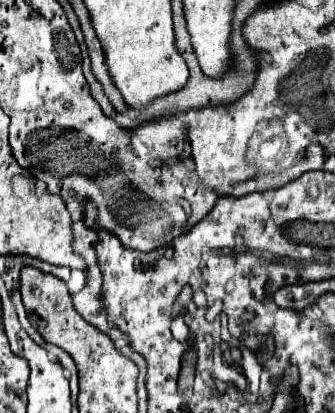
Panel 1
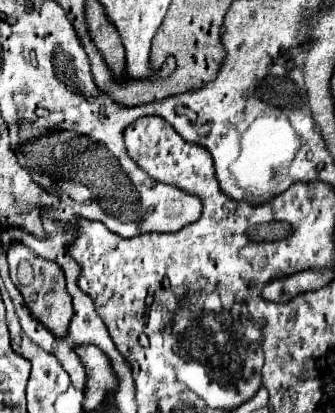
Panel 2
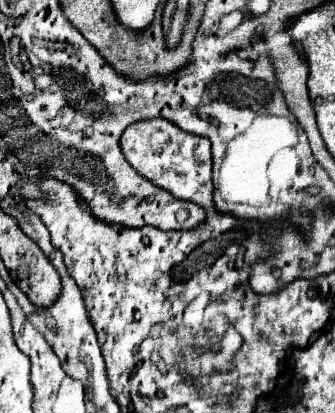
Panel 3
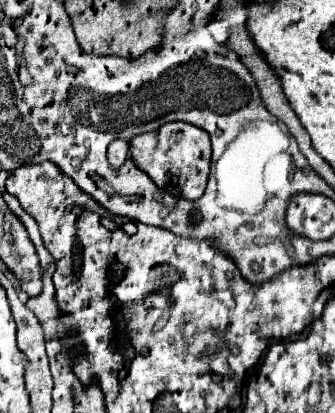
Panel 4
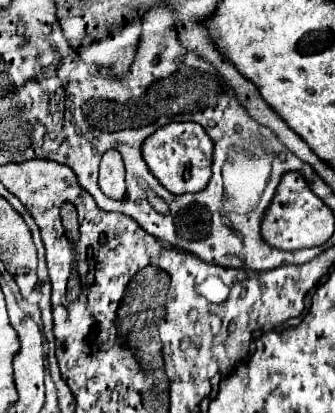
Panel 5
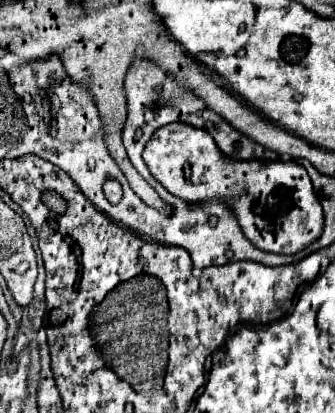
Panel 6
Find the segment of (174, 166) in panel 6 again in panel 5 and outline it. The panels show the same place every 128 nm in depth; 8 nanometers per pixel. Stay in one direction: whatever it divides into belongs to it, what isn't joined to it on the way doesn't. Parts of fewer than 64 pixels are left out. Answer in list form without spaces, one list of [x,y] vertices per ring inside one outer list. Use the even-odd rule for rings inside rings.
[[[170,122],[170,124],[158,128],[142,144],[142,156],[144,156],[150,172],[172,194],[200,192],[204,186],[208,186],[208,180],[212,176],[212,172],[210,172],[212,152],[214,152],[214,144],[212,144],[210,136],[196,122]]]

